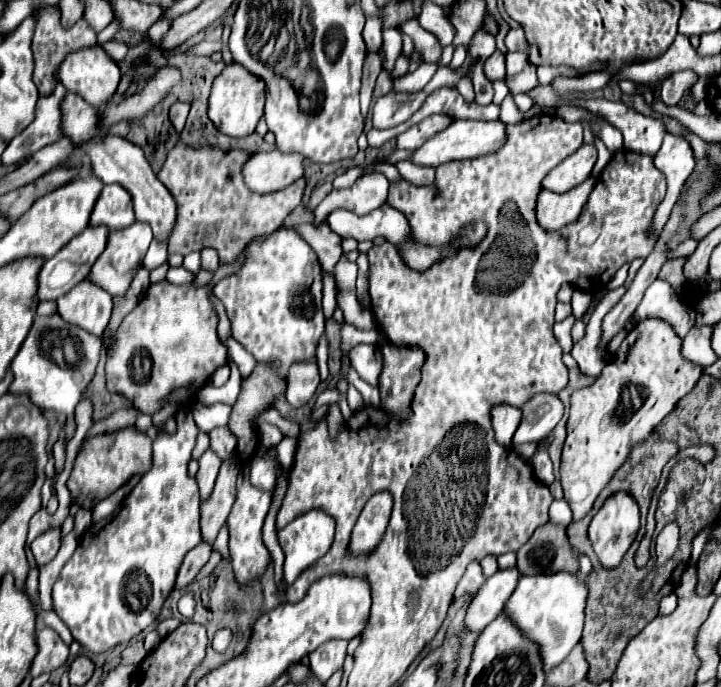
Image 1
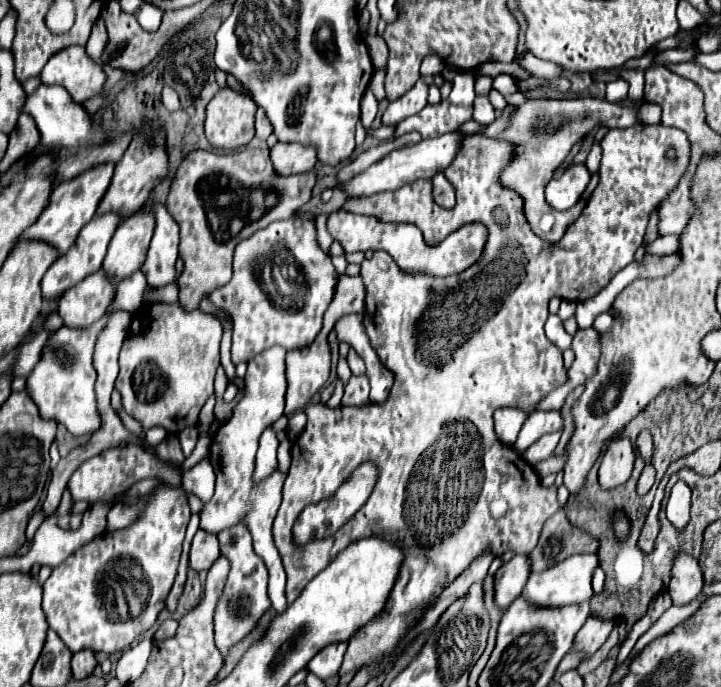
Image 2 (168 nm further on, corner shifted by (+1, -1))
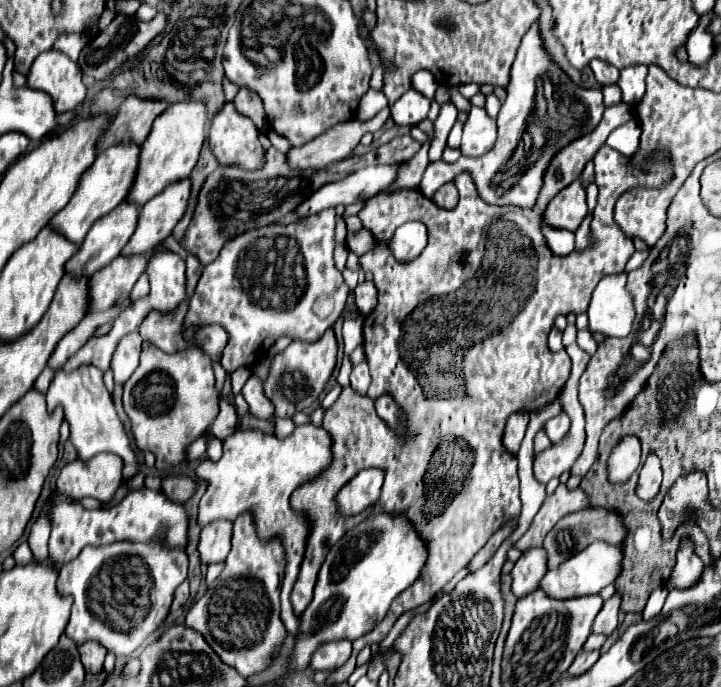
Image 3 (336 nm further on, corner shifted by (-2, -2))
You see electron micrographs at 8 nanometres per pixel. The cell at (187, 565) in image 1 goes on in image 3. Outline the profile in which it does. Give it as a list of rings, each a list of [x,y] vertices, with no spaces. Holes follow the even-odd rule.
[[[217,521],[211,523],[201,531],[199,537],[199,555],[201,561],[211,565],[211,563],[223,563],[229,549],[231,549],[231,523]]]

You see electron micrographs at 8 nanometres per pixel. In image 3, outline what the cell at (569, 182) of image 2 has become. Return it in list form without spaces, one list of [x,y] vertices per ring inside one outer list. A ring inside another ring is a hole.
[[[579,179],[561,189],[545,209],[545,221],[551,227],[565,227],[569,231],[575,231],[585,215],[587,215],[585,187],[581,185]]]

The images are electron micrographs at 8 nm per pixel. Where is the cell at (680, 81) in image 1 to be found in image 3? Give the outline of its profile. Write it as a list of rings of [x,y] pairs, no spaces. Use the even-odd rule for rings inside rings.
[[[631,119],[611,131],[607,137],[607,145],[617,149],[623,155],[633,155],[639,149],[639,137],[641,137],[641,125],[637,119]]]

